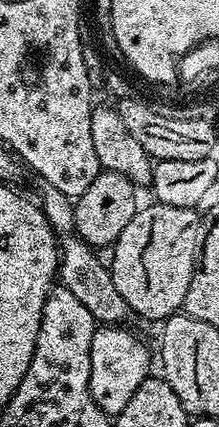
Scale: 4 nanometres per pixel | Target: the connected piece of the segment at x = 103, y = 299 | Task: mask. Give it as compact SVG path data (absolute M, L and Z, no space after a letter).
M40 182L39 196L37 202L39 208L45 213L45 217L49 221L49 225L55 231L59 240L59 269L57 279L62 286L69 289L69 293L73 293L73 297L77 297L77 301L81 301L81 305L85 305L85 309L89 309L89 313L93 313L96 324L99 325L123 325L126 324L127 315L132 314L129 304L125 301L125 297L121 297L121 293L117 293L117 285L113 285L113 277L111 276L110 266L105 265L99 260L100 252L96 248L90 247L86 241L77 233L72 233L77 227L77 207L74 202L65 194L61 193L61 189L53 189L53 185Z

